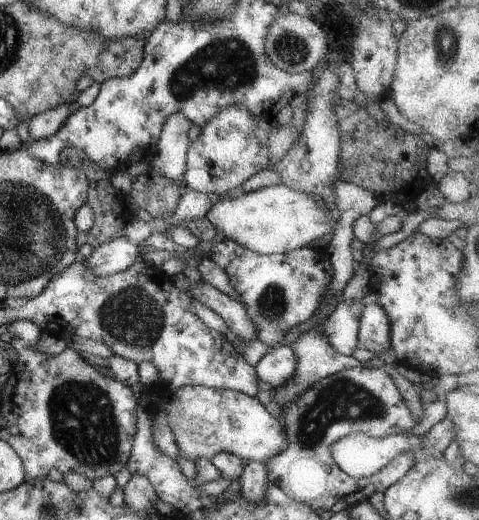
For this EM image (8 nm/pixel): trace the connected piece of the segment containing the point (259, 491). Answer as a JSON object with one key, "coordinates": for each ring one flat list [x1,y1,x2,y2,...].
{"coordinates":[[271,459,264,461,252,460,245,463,239,477,241,485,239,493,252,504,258,504,265,499,266,491,271,479,268,477,268,464]]}

